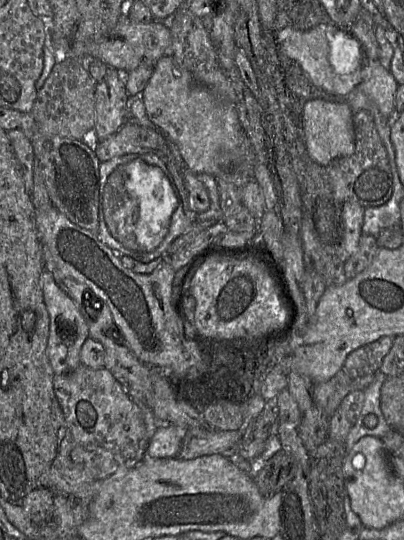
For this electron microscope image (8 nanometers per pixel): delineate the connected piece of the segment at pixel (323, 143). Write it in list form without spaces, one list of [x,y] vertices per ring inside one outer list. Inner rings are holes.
[[[319,99],[309,101],[303,109],[303,123],[308,153],[318,164],[327,167],[333,160],[354,153],[353,111],[348,104]]]

